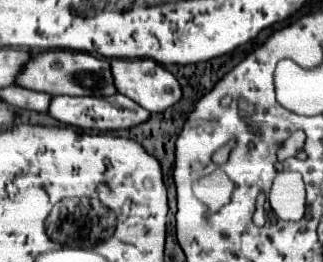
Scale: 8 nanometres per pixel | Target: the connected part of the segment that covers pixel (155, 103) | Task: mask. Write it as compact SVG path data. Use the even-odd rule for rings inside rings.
M113 59L111 61L111 73L115 77L117 91L121 95L133 99L135 103L139 103L149 113L161 113L161 111L173 107L183 95L181 85L175 79L175 75L169 73L165 67L161 67L153 59Z

